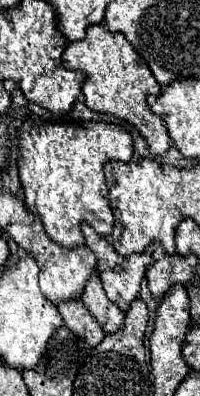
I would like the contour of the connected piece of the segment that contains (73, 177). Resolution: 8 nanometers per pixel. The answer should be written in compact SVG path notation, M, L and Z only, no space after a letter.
M27 119L19 131L19 175L23 183L25 203L35 213L43 225L51 241L61 245L63 249L77 249L83 245L81 223L91 225L101 237L113 233L113 209L109 205L109 189L105 183L105 163L107 161L131 161L133 157L133 139L119 125L107 123L41 123L35 125Z

